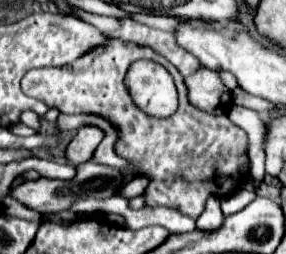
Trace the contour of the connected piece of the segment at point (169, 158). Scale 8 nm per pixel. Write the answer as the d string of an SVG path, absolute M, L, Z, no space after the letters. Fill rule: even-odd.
M107 38L105 44L91 48L67 66L29 70L21 80L21 90L27 96L45 102L49 108L57 108L61 114L97 114L109 120L117 128L117 156L135 164L137 176L149 178L149 186L143 192L147 208L167 206L197 220L205 210L209 196L225 198L249 176L251 162L247 156L249 140L245 130L231 124L225 114L213 116L189 104L179 70L151 48ZM141 58L165 66L173 76L179 94L179 108L173 116L161 120L145 116L129 100L123 76L129 64Z

